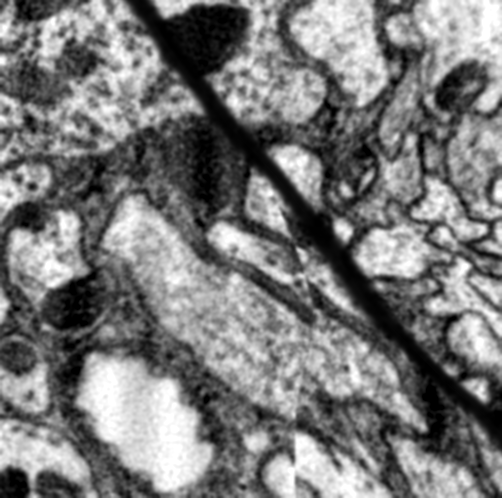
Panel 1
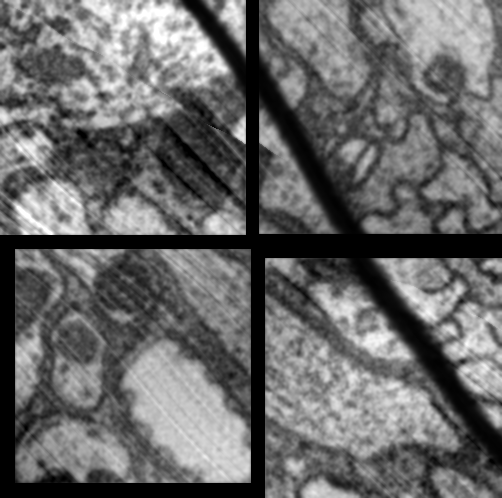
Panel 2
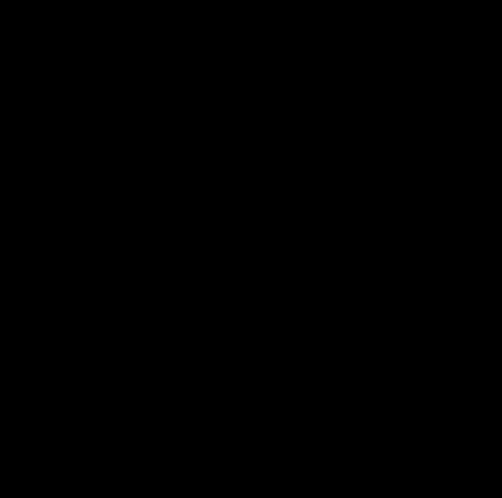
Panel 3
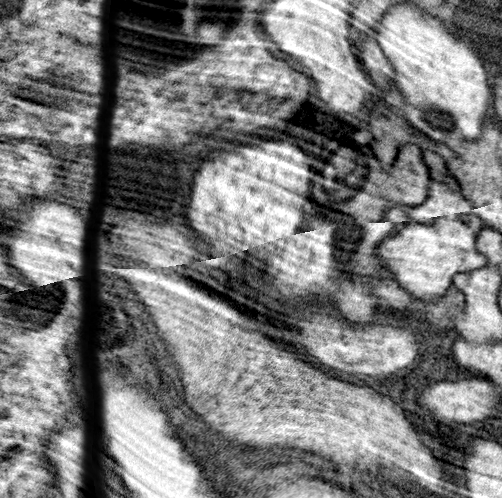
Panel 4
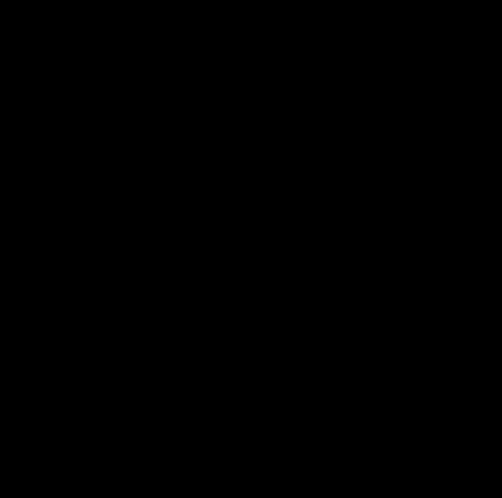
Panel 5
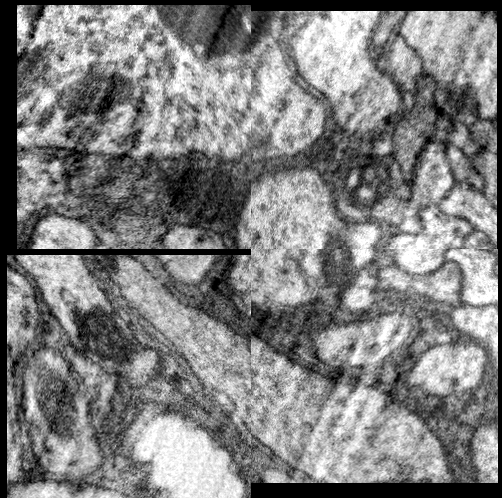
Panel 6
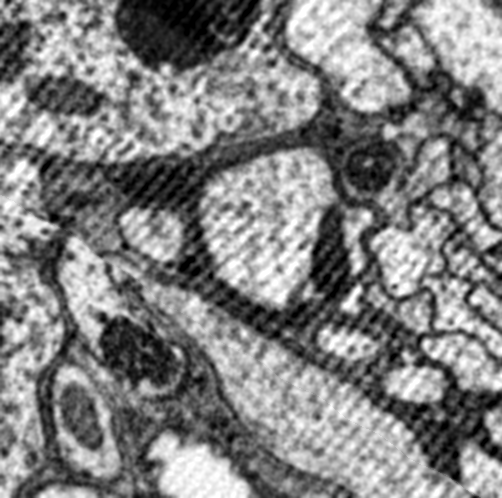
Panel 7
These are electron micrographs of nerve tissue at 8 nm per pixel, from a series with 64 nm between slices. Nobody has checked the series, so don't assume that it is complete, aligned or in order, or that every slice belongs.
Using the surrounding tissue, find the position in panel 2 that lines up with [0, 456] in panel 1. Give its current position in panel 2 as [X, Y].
[45, 451]

